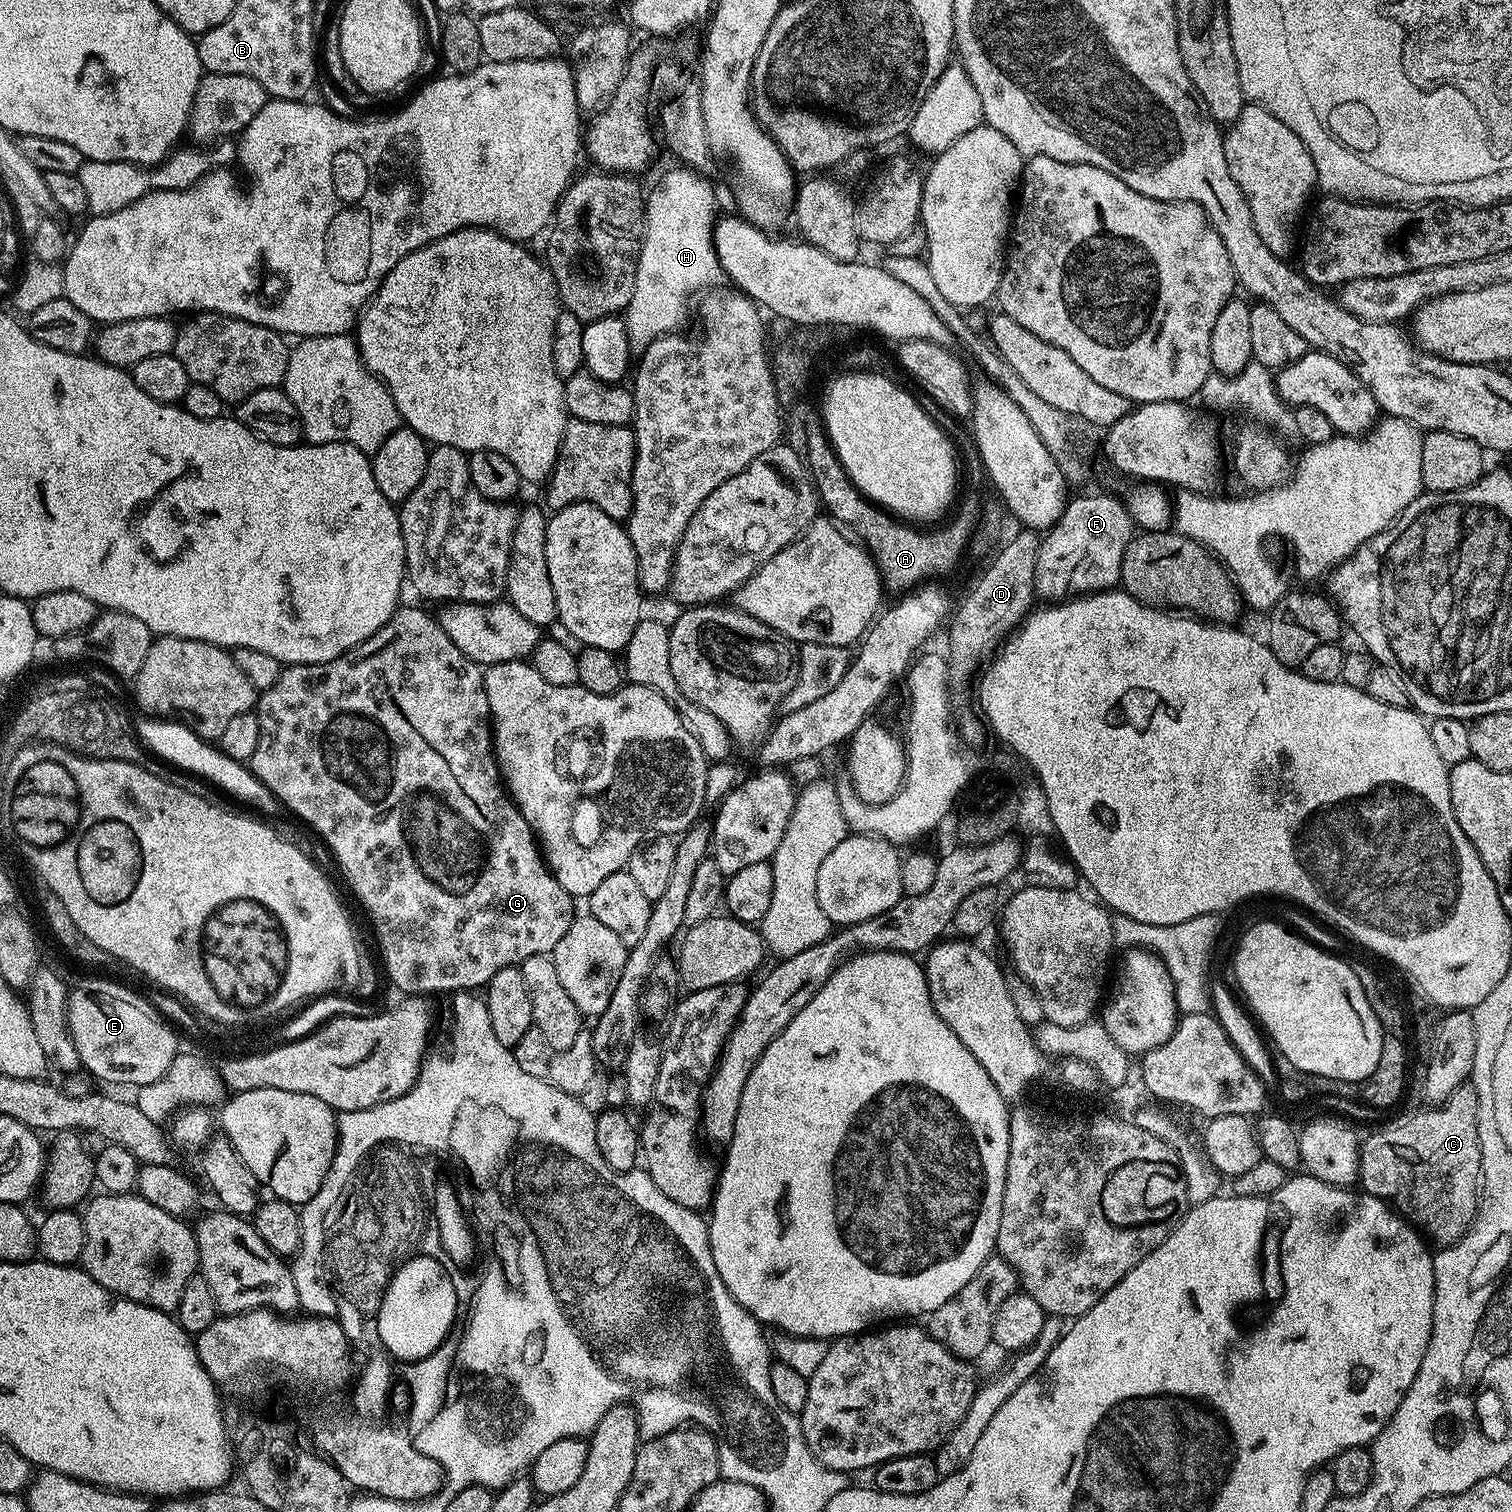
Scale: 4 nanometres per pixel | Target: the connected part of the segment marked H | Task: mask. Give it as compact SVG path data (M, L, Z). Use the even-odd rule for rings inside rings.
M676 166L673 172L668 172L652 189L647 189L646 192L646 207L644 210L644 235L640 242L640 250L636 258L636 281L634 282L634 290L632 297L628 303L626 311L623 313L622 319L624 327L628 330L628 342L633 349L643 350L648 347L654 340L660 339L661 336L667 336L677 331L676 327L683 322L688 316L688 295L691 292L696 292L699 288L708 288L711 284L716 284L722 280L722 269L720 267L720 260L716 256L716 248L712 244L712 230L714 227L714 215L712 211L715 210L716 196L712 193L712 188L706 181L702 180L696 173L697 171L689 170L684 166Z

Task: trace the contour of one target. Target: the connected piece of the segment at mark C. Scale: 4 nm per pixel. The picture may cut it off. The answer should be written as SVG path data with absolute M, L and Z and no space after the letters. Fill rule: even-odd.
M1465 1082L1458 1090L1454 1090L1454 1094L1447 1096L1444 1103L1425 1109L1425 1112L1416 1112L1405 1120L1392 1120L1377 1132L1363 1137L1358 1180L1361 1185L1364 1183L1363 1191L1367 1195L1387 1202L1429 1241L1437 1240L1437 1245L1447 1246L1464 1237L1476 1219L1476 1209L1482 1195L1482 1154L1478 1134L1480 1103L1476 1089L1471 1083Z

